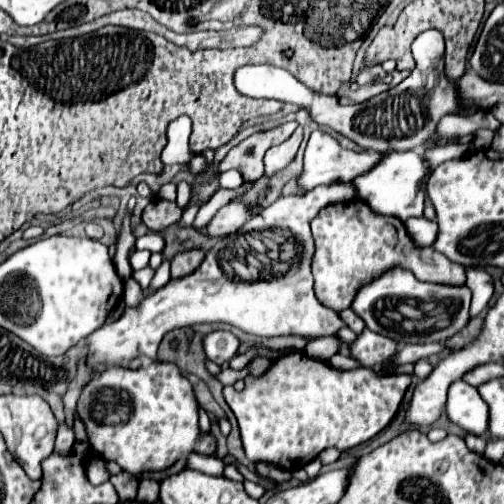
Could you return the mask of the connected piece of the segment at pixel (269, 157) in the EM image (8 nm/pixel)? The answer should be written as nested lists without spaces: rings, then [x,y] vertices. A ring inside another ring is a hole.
[[[298,127],[294,133],[283,143],[277,147],[271,147],[265,153],[265,175],[271,177],[273,173],[281,171],[287,167],[289,161],[293,161],[295,151],[298,151],[300,144],[303,141],[303,129]]]

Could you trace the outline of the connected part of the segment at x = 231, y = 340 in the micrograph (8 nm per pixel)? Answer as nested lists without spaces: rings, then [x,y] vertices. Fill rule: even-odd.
[[[218,330],[206,335],[203,340],[203,349],[207,359],[211,359],[217,365],[229,363],[239,349],[240,341],[227,330]]]

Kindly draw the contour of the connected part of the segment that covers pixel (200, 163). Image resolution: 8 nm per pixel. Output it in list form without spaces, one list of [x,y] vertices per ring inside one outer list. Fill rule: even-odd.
[[[203,153],[195,155],[195,157],[187,163],[187,169],[189,169],[189,173],[205,173],[205,171],[207,171],[207,159],[205,159],[205,155],[203,155]]]

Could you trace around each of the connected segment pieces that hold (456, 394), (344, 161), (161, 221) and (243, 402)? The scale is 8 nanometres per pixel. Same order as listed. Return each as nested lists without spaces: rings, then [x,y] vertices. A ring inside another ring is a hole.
[[[463,381],[451,383],[445,413],[455,425],[463,427],[473,435],[487,433],[487,403],[483,403],[479,391],[469,383]]]
[[[319,129],[309,135],[305,151],[307,151],[305,169],[303,169],[303,177],[299,179],[299,183],[307,191],[311,191],[311,187],[317,187],[317,185],[323,185],[323,183],[351,181],[351,179],[371,171],[387,155],[387,153],[377,153],[377,151],[349,151],[349,149],[343,149],[329,133],[323,133]]]
[[[157,199],[153,203],[149,203],[145,207],[143,213],[143,223],[153,229],[153,231],[163,231],[169,225],[177,223],[183,215],[183,209],[175,203],[175,201],[165,201],[165,199]]]
[[[281,349],[279,357],[269,359],[269,369],[261,375],[247,375],[245,389],[237,391],[233,386],[224,386],[223,396],[237,421],[243,435],[243,447],[251,461],[265,461],[285,471],[305,467],[323,449],[337,447],[339,451],[351,449],[359,443],[369,441],[383,431],[395,417],[403,395],[411,383],[409,375],[387,375],[379,377],[373,369],[349,369],[337,371],[327,361],[311,359],[297,349]]]

